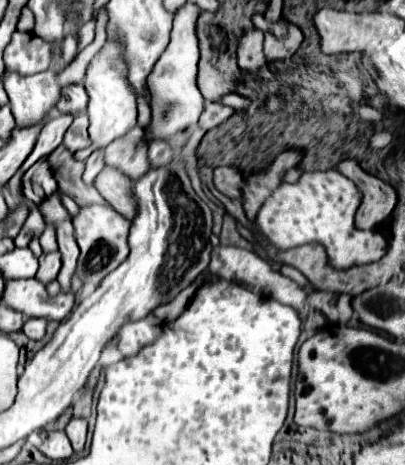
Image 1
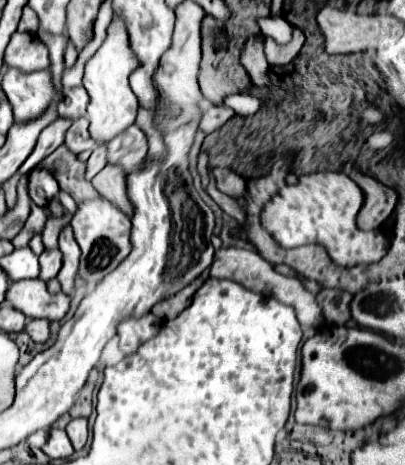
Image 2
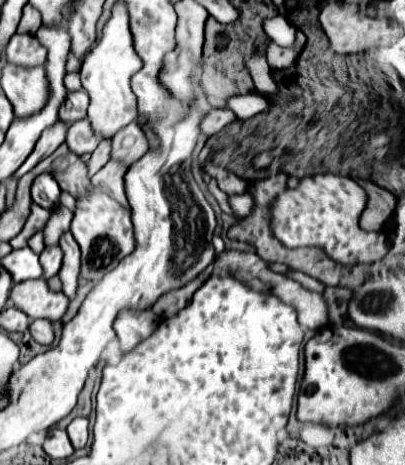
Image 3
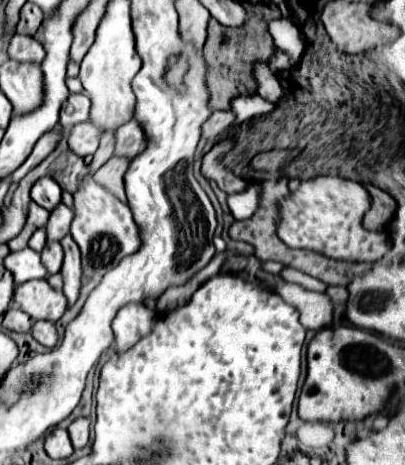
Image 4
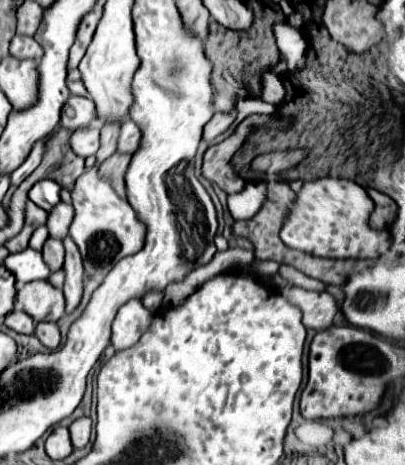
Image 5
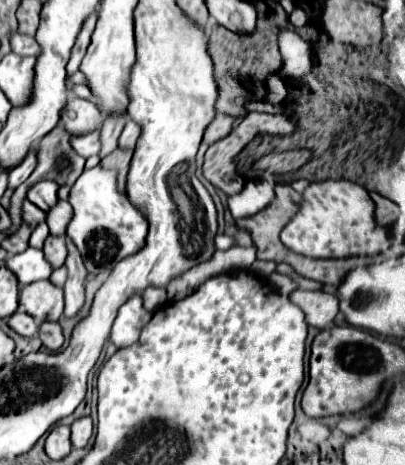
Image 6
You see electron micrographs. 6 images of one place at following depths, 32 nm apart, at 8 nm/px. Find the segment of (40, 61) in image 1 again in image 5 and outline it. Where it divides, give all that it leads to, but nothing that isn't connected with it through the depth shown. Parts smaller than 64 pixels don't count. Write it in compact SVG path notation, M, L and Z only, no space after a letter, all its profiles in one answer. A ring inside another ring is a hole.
M16 34L16 36L12 38L12 42L10 42L10 54L16 56L16 58L20 58L20 60L24 60L24 58L40 60L42 48L40 48L40 44L38 44L34 38Z

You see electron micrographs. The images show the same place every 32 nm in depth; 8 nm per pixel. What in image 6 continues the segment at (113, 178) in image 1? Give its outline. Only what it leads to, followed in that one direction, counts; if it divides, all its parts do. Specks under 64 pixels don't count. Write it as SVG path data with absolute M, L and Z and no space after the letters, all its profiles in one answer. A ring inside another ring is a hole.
M118 146L112 154L102 158L102 162L100 162L102 168L118 170L118 186L120 186L120 190L124 190L124 186L126 186L126 176L128 176L128 170L130 170L130 160L132 160L132 150Z

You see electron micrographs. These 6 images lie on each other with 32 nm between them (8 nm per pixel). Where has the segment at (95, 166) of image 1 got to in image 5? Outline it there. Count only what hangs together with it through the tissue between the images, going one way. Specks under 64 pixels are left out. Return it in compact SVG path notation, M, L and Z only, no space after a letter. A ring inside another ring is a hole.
M114 122L114 124L104 124L102 126L102 132L100 132L100 150L96 152L96 158L98 158L96 166L104 158L108 158L108 156L112 156L116 152L116 140L118 140L118 134L120 134L120 126L122 126L122 122Z

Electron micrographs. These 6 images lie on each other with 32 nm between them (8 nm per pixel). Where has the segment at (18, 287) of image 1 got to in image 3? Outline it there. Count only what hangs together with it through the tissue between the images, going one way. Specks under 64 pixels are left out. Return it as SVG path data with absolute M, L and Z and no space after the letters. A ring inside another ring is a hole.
M44 278L14 284L10 292L10 302L26 312L30 320L46 318L50 322L56 322L64 316L68 308L68 298L62 292L52 292Z

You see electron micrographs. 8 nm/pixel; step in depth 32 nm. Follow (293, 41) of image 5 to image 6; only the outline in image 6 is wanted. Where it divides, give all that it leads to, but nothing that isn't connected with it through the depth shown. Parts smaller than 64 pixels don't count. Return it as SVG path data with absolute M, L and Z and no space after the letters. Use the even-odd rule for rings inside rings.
M280 30L280 54L284 64L278 76L282 80L286 78L302 80L304 76L308 76L312 60L310 60L310 44L306 40L302 40L298 34L290 30Z

